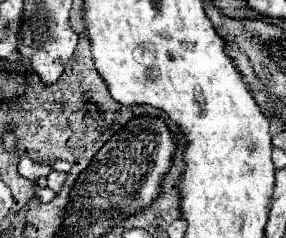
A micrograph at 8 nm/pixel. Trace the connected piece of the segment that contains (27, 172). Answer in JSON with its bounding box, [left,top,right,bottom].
[19,153,53,180]

